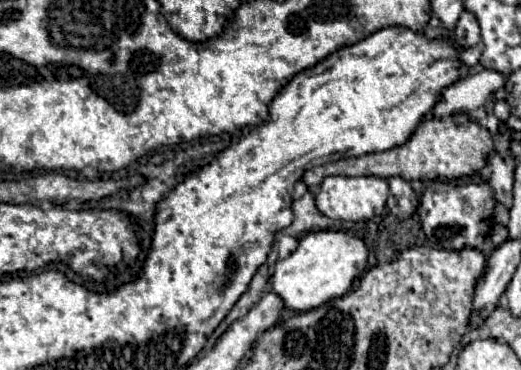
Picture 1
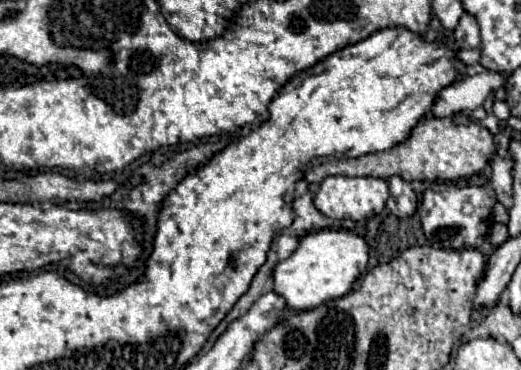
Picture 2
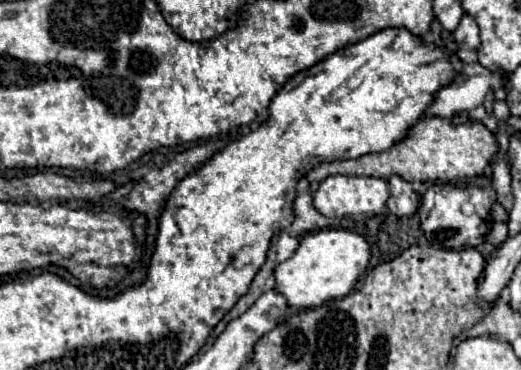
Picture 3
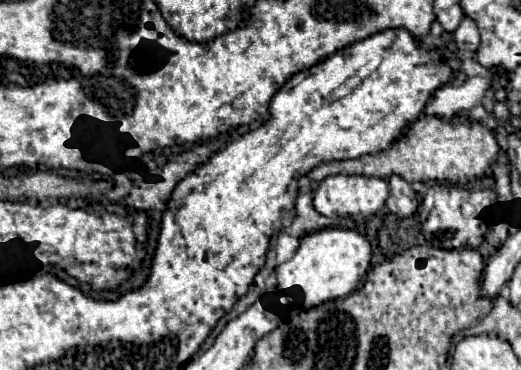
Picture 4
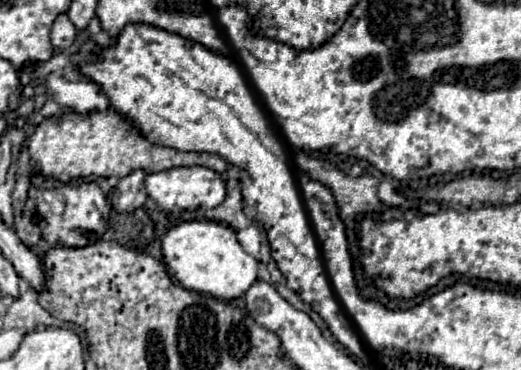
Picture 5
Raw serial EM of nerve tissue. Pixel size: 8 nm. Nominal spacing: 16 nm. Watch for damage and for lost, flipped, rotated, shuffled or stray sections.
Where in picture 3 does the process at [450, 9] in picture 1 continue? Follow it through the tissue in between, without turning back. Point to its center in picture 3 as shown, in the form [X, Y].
[448, 7]

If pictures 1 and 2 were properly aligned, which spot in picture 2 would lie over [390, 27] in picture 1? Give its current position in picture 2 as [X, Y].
[390, 27]

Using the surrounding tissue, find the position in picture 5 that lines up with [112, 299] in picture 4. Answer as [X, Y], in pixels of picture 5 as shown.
[392, 306]

